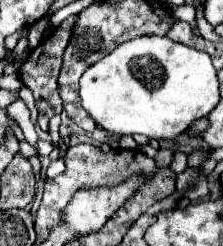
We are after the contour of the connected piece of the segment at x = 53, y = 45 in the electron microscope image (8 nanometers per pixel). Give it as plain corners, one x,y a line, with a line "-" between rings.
70,16
66,18
52,34
48,34
42,44
32,50
28,54
28,58
24,60
22,68
20,68
20,80
32,90
34,98
36,98
36,108
38,108
38,124
42,130
48,132
48,122
52,116
60,114
62,112
62,98
58,94
58,88
56,88
56,82
58,82
58,72
60,72
60,64
62,64
62,52
64,48
68,46
68,40
70,40
70,34
72,34
72,20
76,20
76,16

